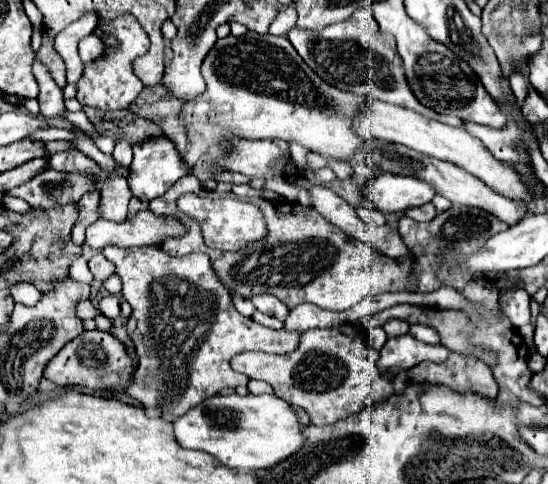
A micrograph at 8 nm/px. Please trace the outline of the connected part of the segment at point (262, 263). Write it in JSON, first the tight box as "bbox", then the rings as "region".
{"bbox":[150,176,414,312],"region":[[[196,176],[182,178],[164,196],[154,198],[150,202],[150,210],[154,210],[156,214],[172,214],[188,228],[186,236],[170,238],[160,246],[170,256],[184,256],[190,252],[208,254],[222,284],[234,294],[238,292],[240,296],[250,298],[250,296],[254,296],[254,292],[260,284],[260,294],[274,294],[288,308],[294,308],[302,302],[312,302],[324,310],[338,312],[338,310],[352,308],[354,304],[358,304],[362,298],[366,298],[370,294],[414,290],[414,274],[412,274],[414,258],[394,260],[394,258],[380,256],[380,254],[362,256],[362,244],[348,238],[346,234],[342,234],[336,226],[332,226],[328,220],[324,220],[314,208],[300,206],[300,204],[288,204],[288,202],[286,204],[272,204],[264,198],[246,198],[248,202],[256,204],[264,212],[264,216],[268,218],[268,236],[264,240],[250,244],[248,248],[244,248],[236,254],[212,250],[202,242],[199,225],[190,218],[179,216],[176,200],[186,192],[192,192],[192,194],[198,194],[204,198],[232,196],[232,192],[222,194],[222,192],[204,190]]]}

